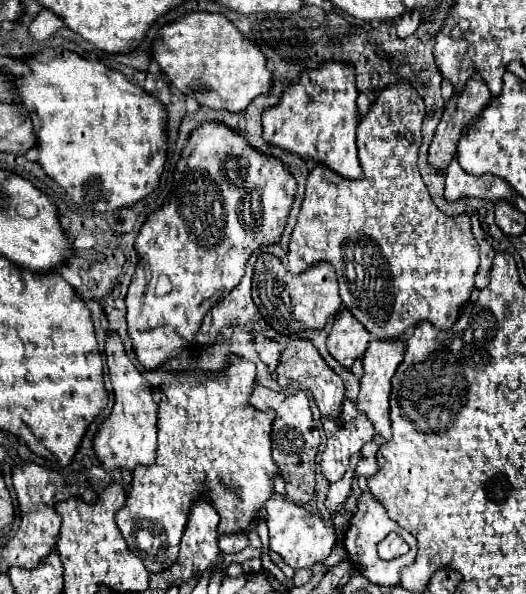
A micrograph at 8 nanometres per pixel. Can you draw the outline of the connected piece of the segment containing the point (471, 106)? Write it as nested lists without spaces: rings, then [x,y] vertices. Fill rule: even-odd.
[[[473,73],[463,91],[455,91],[451,95],[451,99],[445,103],[441,121],[429,147],[429,161],[435,169],[443,171],[449,165],[463,129],[489,103],[489,99],[491,93],[479,73]]]

